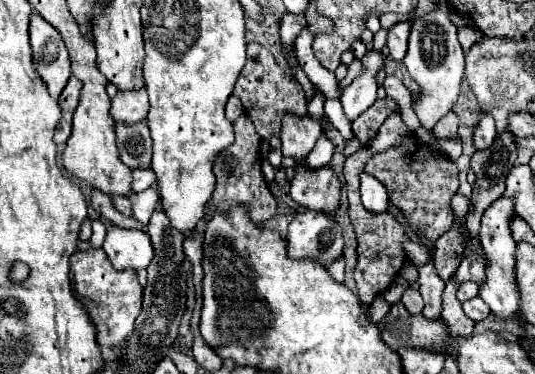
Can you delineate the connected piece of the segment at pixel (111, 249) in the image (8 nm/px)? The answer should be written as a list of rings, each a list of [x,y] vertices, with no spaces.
[[[113,225],[107,231],[103,251],[117,271],[147,269],[153,261],[153,245],[145,231],[129,231]]]

